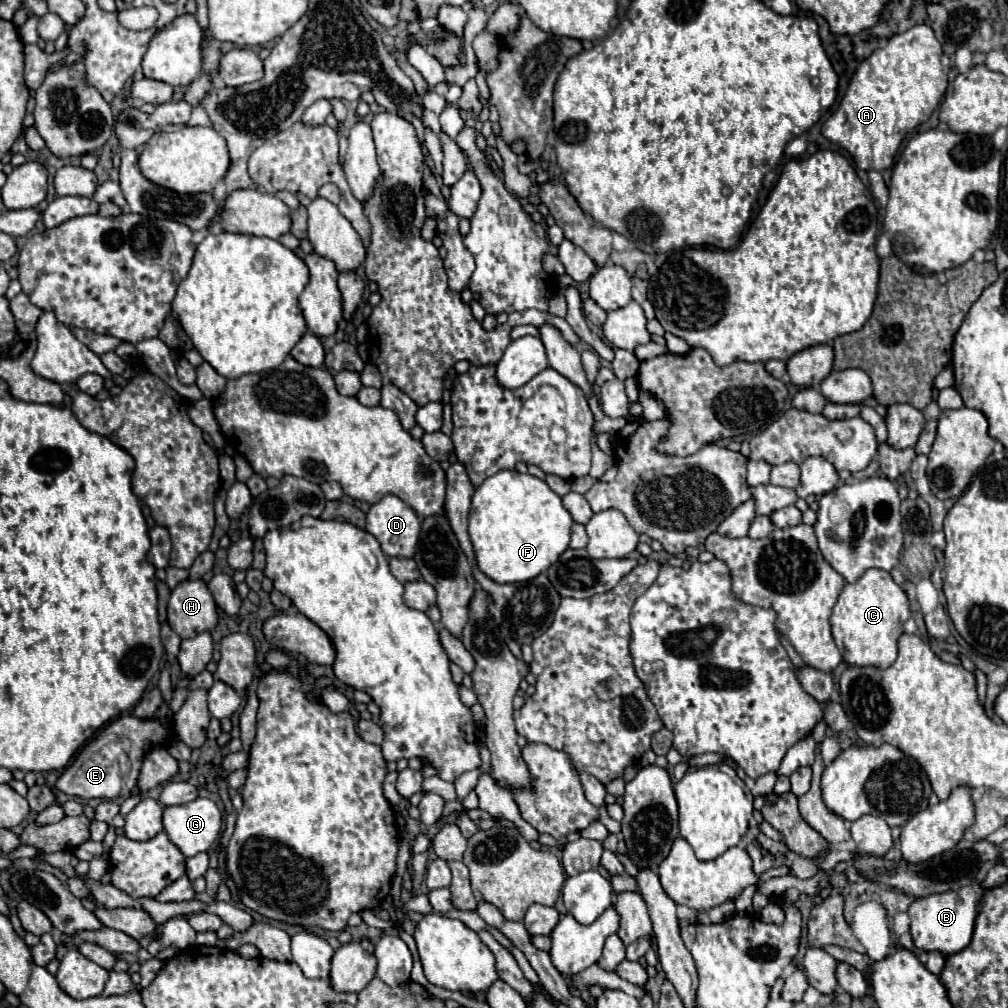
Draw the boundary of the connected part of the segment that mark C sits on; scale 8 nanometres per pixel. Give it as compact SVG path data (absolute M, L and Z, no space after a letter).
M869 568L857 582L845 584L831 614L833 638L843 660L849 666L891 666L897 658L897 640L903 634L903 624L909 614L907 594L885 570Z

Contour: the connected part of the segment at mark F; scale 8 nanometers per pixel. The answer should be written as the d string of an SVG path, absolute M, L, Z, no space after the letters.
M501 470L473 494L469 534L479 570L499 584L525 582L545 572L567 550L573 518L551 488L529 474Z

